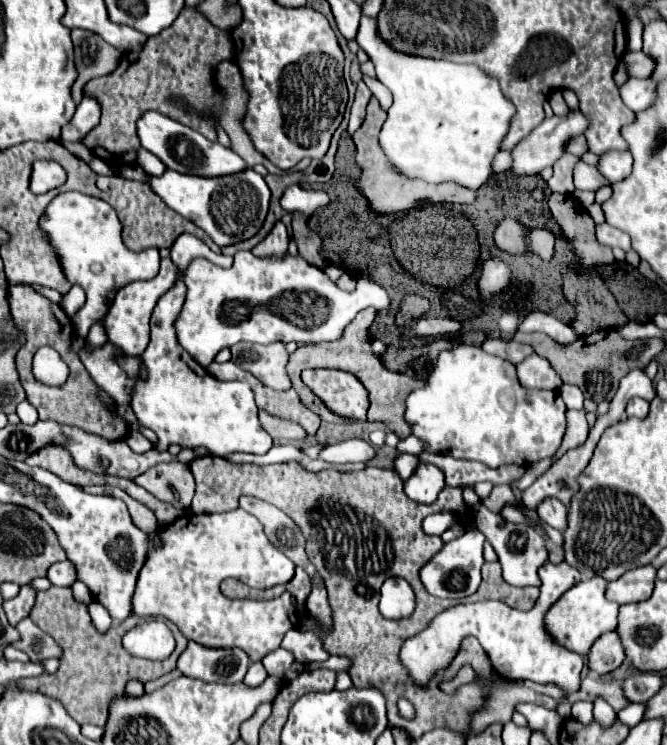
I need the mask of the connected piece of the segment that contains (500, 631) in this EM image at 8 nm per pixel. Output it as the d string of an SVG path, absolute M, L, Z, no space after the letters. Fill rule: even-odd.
M546 562L540 566L538 574L542 580L542 586L539 587L540 595L534 608L528 612L514 610L504 602L496 602L496 600L486 600L476 604L458 604L440 612L429 623L426 630L408 638L400 648L400 662L406 668L412 682L418 688L428 690L436 674L440 670L446 670L452 664L452 660L456 658L462 646L462 640L467 636L475 636L480 640L482 648L486 650L496 676L512 682L532 680L536 684L554 684L568 694L578 692L584 658L554 644L544 632L542 618L544 618L544 612L550 608L550 604L554 604L554 600L560 598L560 594L564 594L576 582L580 582L580 572L566 562L562 564Z

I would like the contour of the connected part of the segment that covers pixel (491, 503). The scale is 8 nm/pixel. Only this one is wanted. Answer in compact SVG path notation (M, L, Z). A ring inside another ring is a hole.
M498 484L498 486L494 486L492 488L492 492L490 492L490 496L482 502L488 510L502 510L506 504L514 504L514 500L516 500L516 496L514 496L514 492L512 492L512 488L510 486L504 486L504 484Z

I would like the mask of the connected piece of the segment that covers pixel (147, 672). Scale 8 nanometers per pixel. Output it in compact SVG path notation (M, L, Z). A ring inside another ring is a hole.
M51 586L48 590L38 592L35 605L30 612L30 620L38 628L42 628L46 634L50 634L56 640L56 644L62 648L60 668L54 674L36 676L36 678L20 678L18 682L14 682L16 688L52 696L66 706L68 714L78 724L94 724L100 728L104 728L108 722L112 700L124 694L124 688L130 680L140 680L142 684L146 684L150 680L156 680L172 672L176 668L178 656L184 652L188 644L184 634L176 626L168 624L176 640L174 652L166 660L160 660L160 662L146 660L146 666L132 664L134 658L126 654L122 646L122 636L134 626L138 626L142 620L136 616L128 616L124 622L114 624L108 632L96 632L86 606L74 600L71 587ZM108 638L112 638L110 640L112 644L108 644Z

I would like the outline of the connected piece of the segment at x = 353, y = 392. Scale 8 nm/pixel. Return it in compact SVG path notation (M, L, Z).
M304 370L302 382L336 416L348 420L366 420L368 394L360 380L342 370Z

